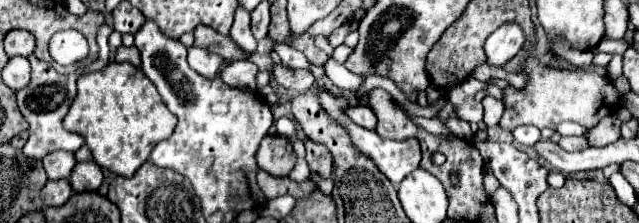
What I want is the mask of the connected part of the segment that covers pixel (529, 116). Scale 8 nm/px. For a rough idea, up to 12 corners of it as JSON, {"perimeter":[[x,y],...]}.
{"perimeter":[[524,64],[528,86],[504,90],[500,126],[594,128],[614,112],[608,78]]}

